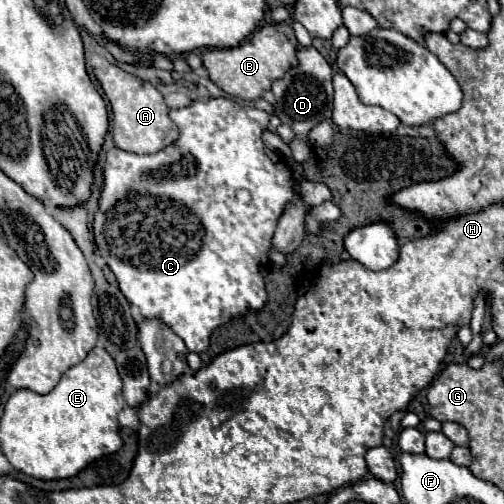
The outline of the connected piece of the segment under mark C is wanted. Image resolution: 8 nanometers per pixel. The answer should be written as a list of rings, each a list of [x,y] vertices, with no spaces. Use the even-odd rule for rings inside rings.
[[[219,97],[219,99],[209,99],[205,103],[195,101],[189,107],[171,111],[169,115],[171,115],[171,121],[175,121],[179,127],[179,139],[175,143],[171,143],[169,147],[161,149],[155,155],[137,155],[137,153],[129,153],[129,151],[117,149],[117,147],[107,153],[107,165],[103,171],[105,185],[101,191],[99,209],[95,213],[93,233],[95,233],[95,245],[101,253],[101,257],[105,257],[107,265],[115,273],[119,289],[123,291],[127,301],[137,305],[141,309],[143,317],[159,317],[161,321],[165,321],[185,341],[189,351],[203,353],[209,347],[211,333],[219,325],[231,321],[233,317],[241,317],[249,311],[261,311],[261,307],[265,305],[267,293],[265,293],[264,278],[272,267],[269,259],[269,247],[271,247],[273,231],[277,227],[277,219],[281,217],[281,211],[285,209],[285,199],[289,199],[289,173],[287,173],[283,159],[279,155],[275,155],[273,151],[269,151],[261,141],[261,133],[269,125],[269,115],[265,111],[243,109],[235,101]],[[177,205],[181,205],[185,209],[185,213],[173,213]]]

